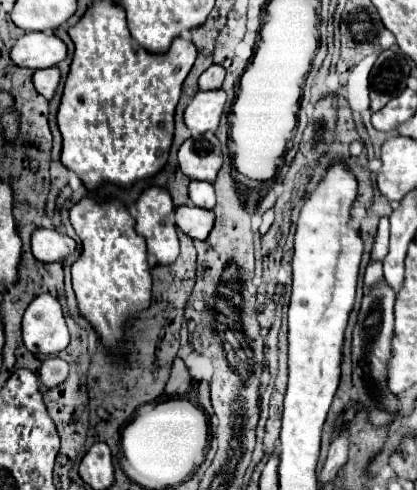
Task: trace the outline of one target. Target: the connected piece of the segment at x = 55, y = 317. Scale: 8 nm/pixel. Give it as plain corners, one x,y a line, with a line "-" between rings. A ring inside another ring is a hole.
51,294
37,296
23,316
23,342
33,354
57,354
69,344
61,304

